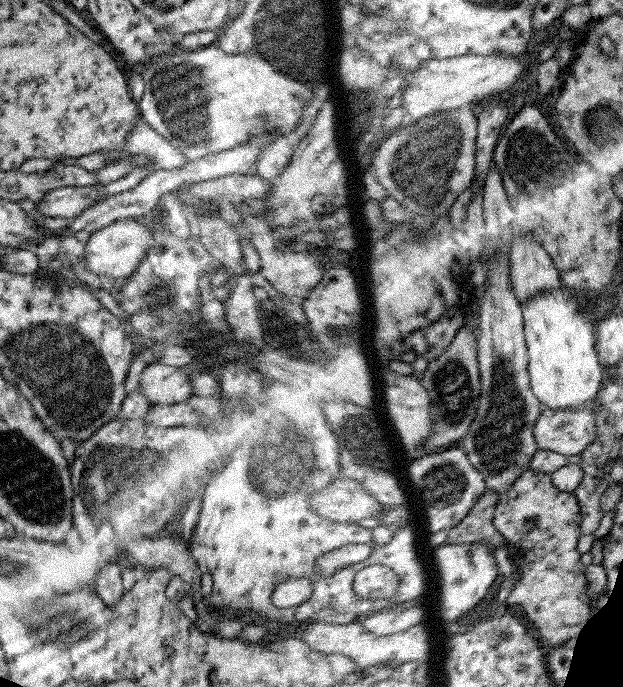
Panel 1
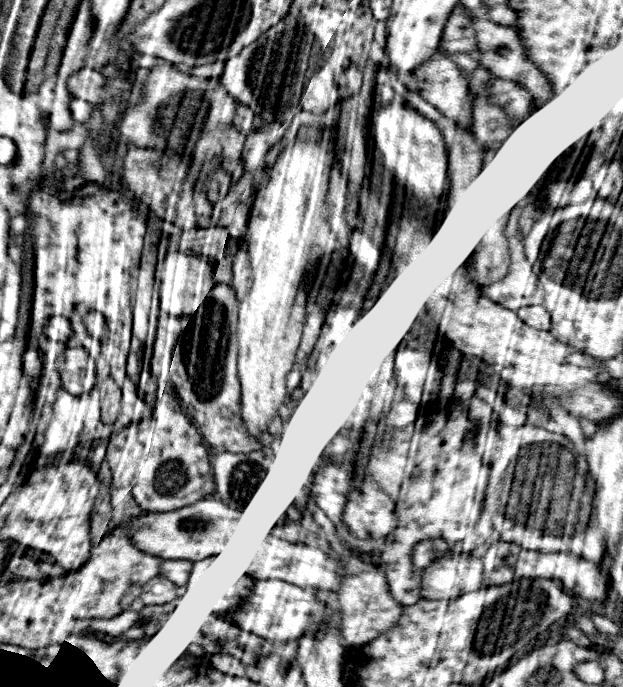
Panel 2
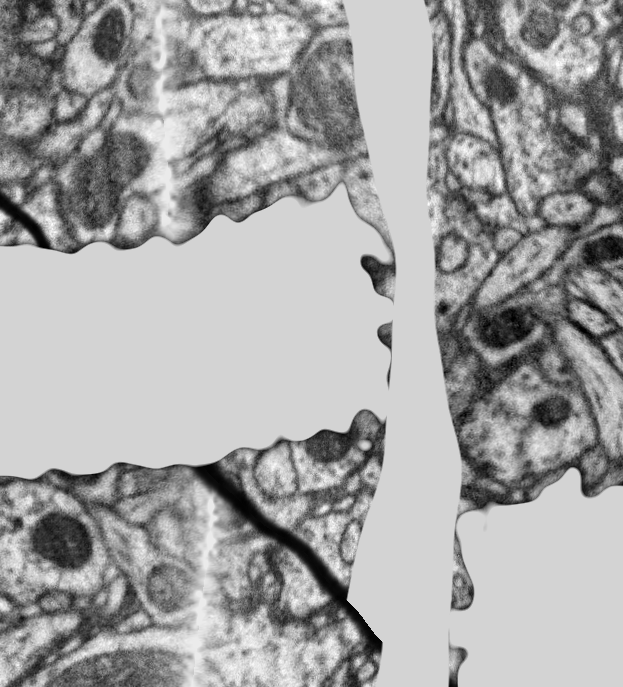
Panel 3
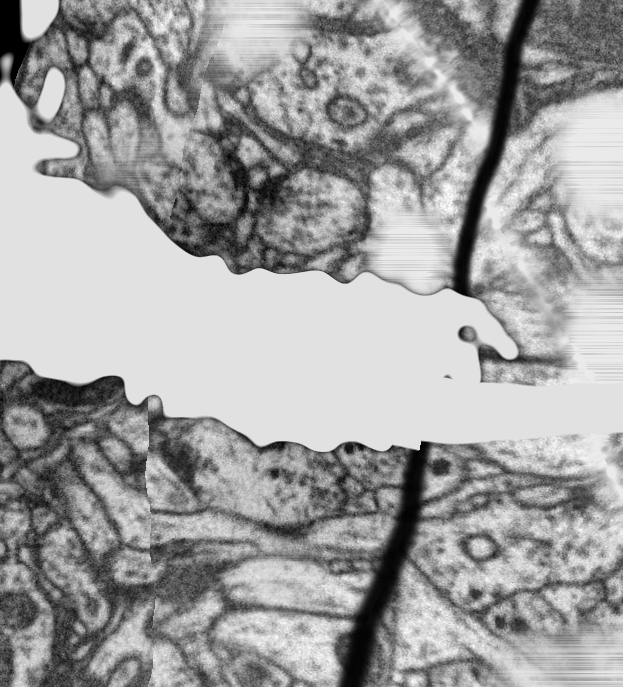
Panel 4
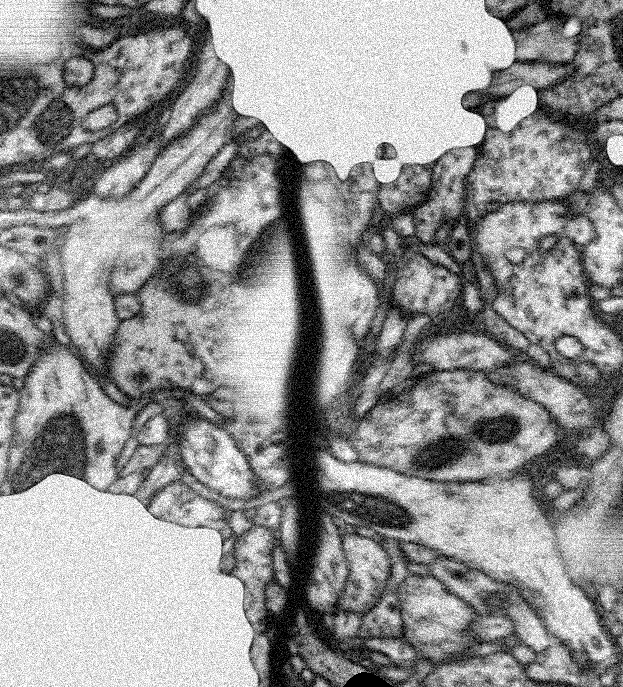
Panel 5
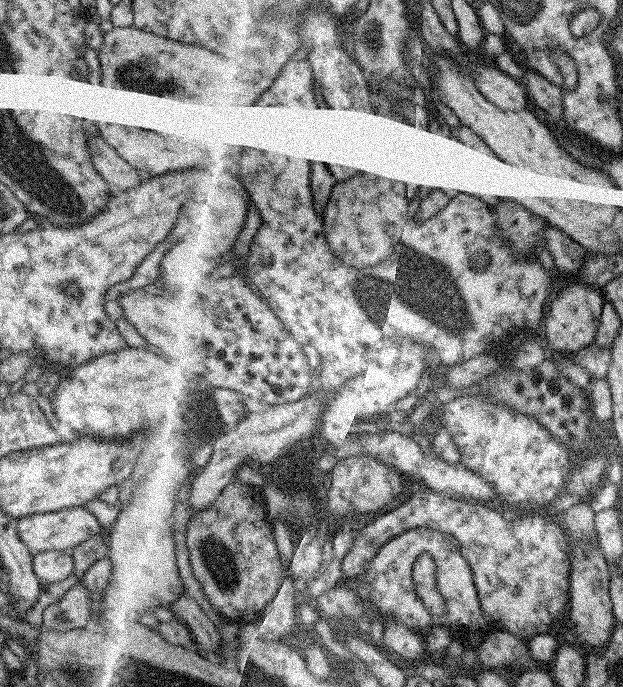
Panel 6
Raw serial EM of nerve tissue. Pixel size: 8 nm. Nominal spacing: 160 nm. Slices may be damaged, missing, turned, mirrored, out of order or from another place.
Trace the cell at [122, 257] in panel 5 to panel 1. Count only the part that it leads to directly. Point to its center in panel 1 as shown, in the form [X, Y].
[496, 209]

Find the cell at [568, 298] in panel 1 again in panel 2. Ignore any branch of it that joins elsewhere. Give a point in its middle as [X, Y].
[280, 609]

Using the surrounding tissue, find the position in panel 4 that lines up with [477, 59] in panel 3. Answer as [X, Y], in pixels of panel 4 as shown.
[83, 607]

